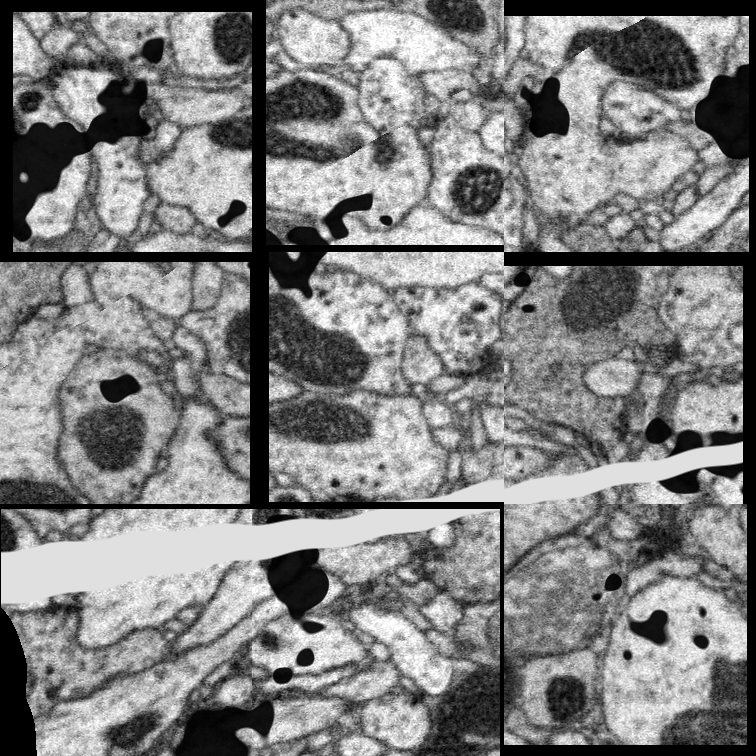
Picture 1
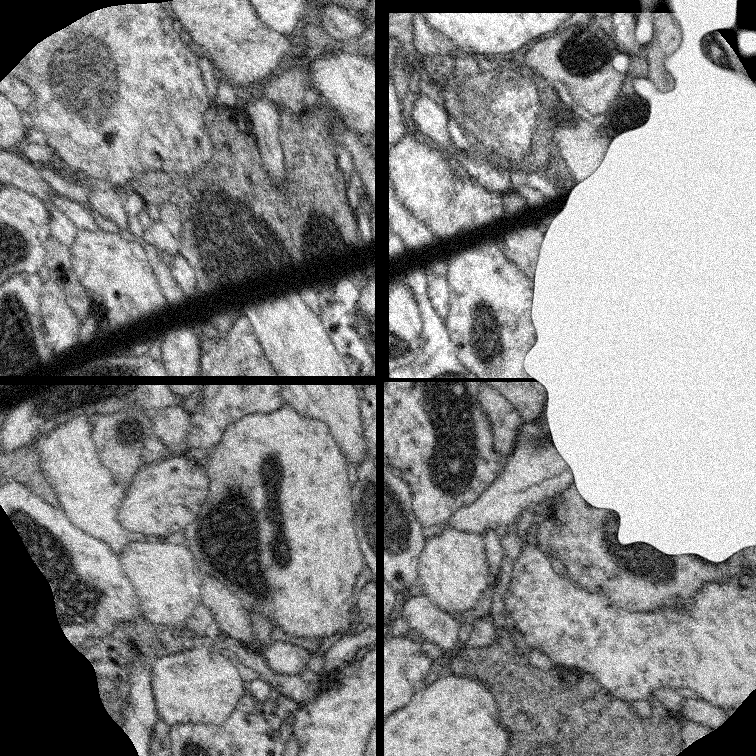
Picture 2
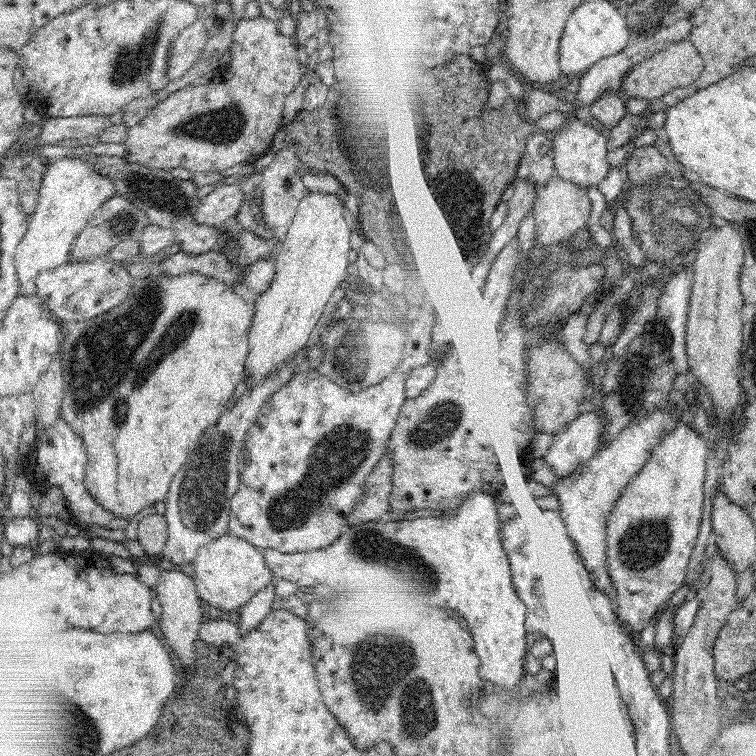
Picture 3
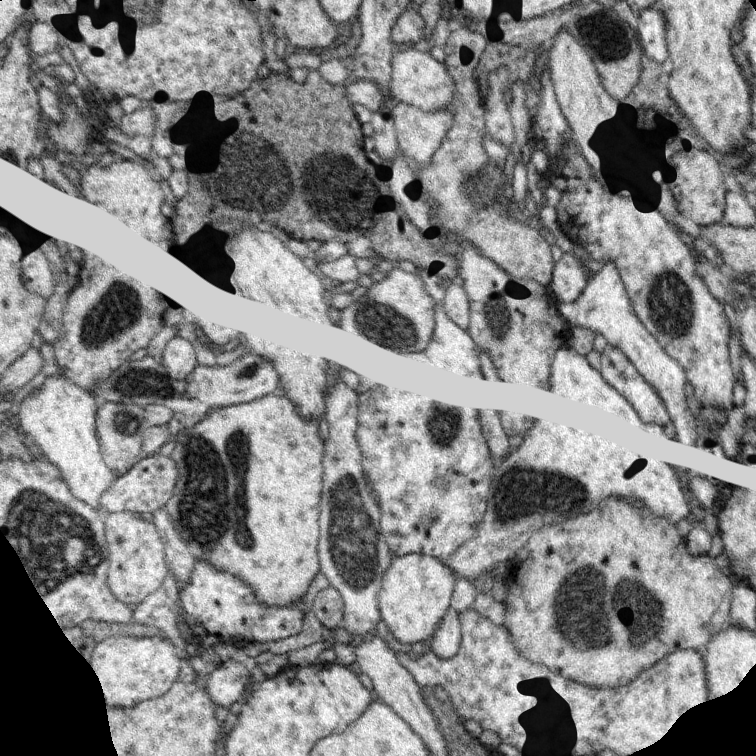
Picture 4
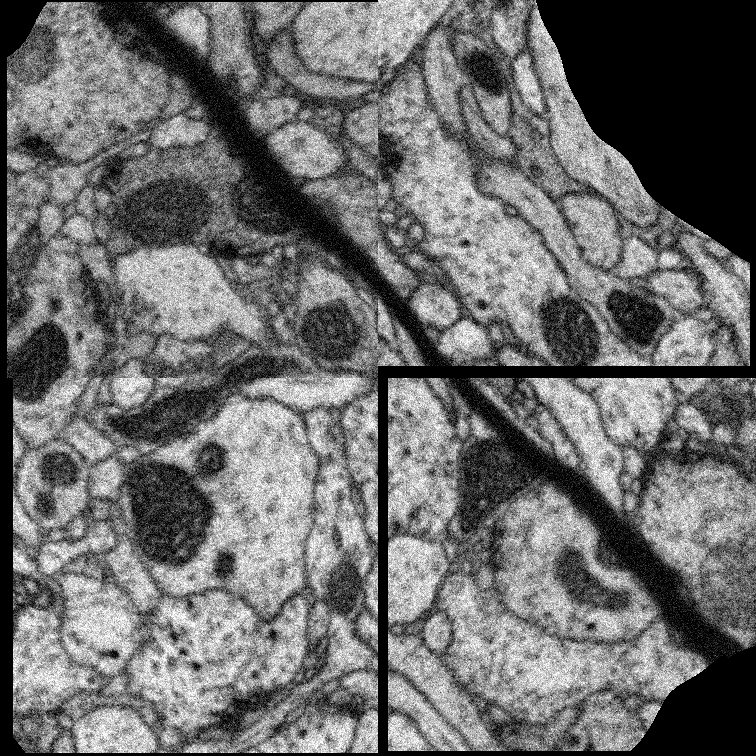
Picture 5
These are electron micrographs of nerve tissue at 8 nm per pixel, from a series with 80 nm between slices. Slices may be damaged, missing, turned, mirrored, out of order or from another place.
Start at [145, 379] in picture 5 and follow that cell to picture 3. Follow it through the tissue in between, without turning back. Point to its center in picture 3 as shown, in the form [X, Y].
[217, 206]

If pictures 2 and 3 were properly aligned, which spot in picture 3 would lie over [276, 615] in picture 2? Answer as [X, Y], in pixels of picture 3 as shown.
[78, 466]

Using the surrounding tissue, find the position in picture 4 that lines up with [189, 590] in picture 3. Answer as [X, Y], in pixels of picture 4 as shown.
[386, 648]

